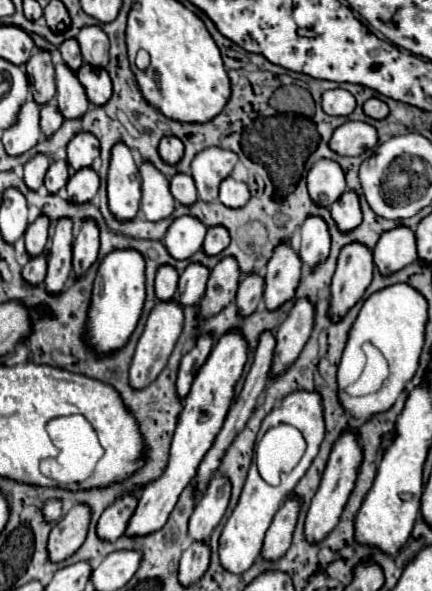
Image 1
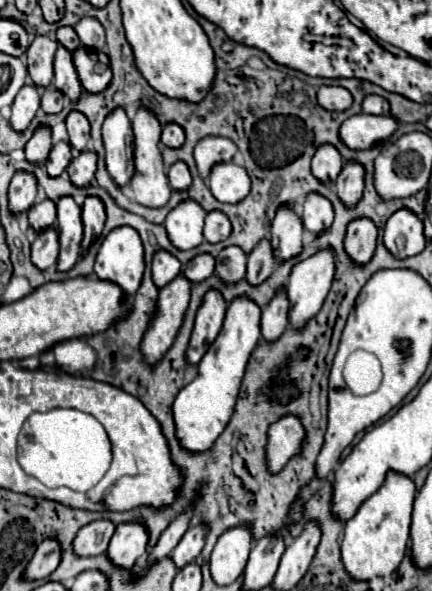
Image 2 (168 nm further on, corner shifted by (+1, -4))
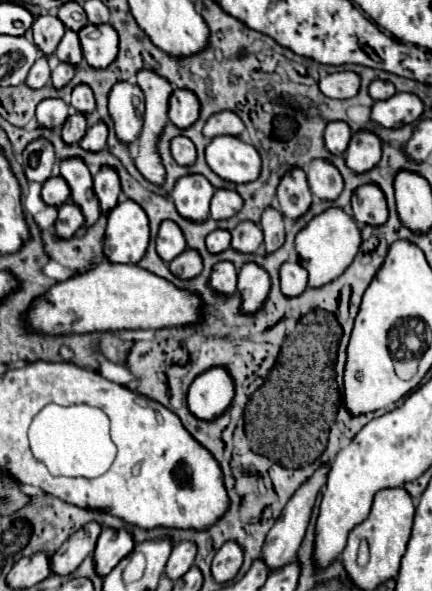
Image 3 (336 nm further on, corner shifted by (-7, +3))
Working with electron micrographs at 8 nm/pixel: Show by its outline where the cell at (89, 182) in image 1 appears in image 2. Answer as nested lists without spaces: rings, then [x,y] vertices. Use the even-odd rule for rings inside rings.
[[[80,152],[68,166],[68,176],[72,178],[74,186],[88,188],[96,174],[96,154],[92,152]]]

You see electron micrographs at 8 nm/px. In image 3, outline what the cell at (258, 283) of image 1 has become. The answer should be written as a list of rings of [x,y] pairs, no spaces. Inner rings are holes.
[[[266,207],[260,219],[260,227],[264,231],[264,253],[276,251],[284,243],[284,217],[278,209]]]

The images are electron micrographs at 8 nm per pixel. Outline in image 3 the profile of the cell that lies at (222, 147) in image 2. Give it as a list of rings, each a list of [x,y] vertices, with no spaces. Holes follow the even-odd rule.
[[[234,111],[214,113],[204,125],[204,137],[208,139],[218,135],[240,135],[242,131],[244,131],[244,123]]]

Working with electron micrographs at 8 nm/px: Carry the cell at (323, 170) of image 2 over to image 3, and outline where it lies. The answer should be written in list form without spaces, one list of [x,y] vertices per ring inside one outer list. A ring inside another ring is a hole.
[[[332,121],[332,123],[328,123],[328,127],[324,131],[326,147],[336,155],[342,155],[346,151],[350,137],[352,137],[352,129],[344,121]]]

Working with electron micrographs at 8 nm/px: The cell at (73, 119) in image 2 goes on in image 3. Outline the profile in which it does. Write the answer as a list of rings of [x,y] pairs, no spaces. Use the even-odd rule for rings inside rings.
[[[84,83],[76,85],[76,87],[74,87],[74,91],[72,91],[72,103],[70,103],[70,105],[72,105],[76,111],[80,111],[80,113],[88,115],[88,113],[96,107],[92,89],[90,89],[88,85],[84,85]]]

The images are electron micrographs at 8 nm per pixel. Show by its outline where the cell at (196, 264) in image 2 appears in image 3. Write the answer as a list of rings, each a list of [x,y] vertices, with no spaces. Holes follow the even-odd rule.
[[[216,229],[206,237],[206,247],[210,253],[220,253],[230,247],[230,231]]]

